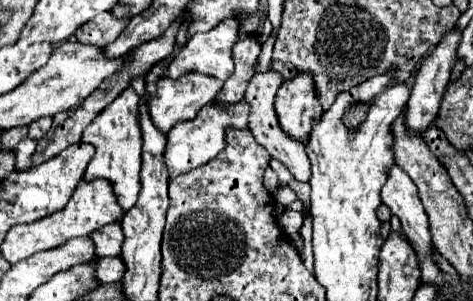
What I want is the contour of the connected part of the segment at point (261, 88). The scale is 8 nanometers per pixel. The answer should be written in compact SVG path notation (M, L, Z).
M268 69L264 73L254 73L252 79L248 81L248 89L246 89L246 101L250 103L250 131L252 135L256 137L256 141L278 161L282 161L290 171L292 175L298 179L298 181L308 181L310 179L310 161L308 161L308 155L304 151L304 145L296 139L292 139L290 135L286 135L286 131L282 131L280 123L278 123L278 115L274 111L274 95L278 91L282 83L282 75L274 69Z

